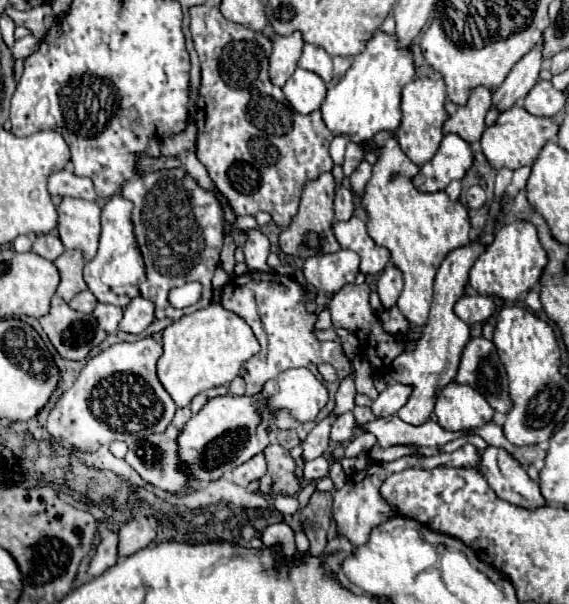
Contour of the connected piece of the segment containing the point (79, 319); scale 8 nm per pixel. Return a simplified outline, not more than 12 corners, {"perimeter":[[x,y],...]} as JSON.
{"perimeter":[[53,296],[41,320],[65,360],[83,360],[105,340],[97,320]]}

